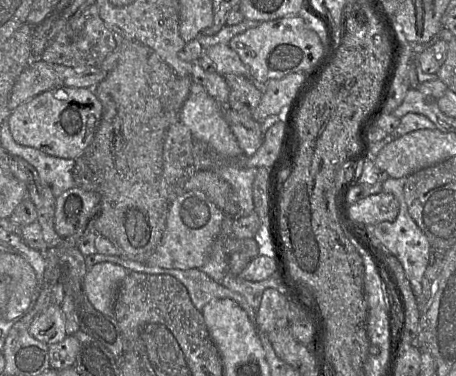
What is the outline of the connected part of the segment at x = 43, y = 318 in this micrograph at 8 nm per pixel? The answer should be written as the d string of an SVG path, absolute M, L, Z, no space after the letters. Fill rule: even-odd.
M51 304L35 316L29 327L29 333L47 345L63 341L67 334L61 305Z

